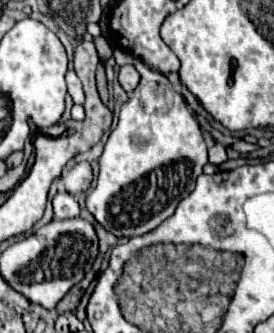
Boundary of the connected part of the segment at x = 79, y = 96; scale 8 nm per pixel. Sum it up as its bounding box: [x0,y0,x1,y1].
[67,69,85,105]

